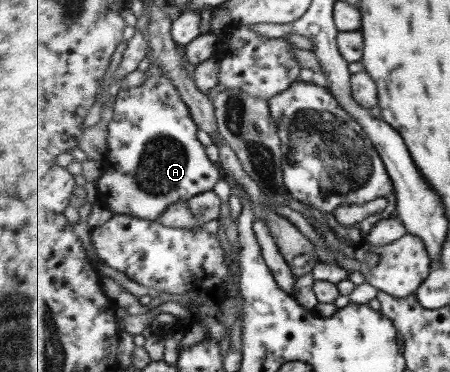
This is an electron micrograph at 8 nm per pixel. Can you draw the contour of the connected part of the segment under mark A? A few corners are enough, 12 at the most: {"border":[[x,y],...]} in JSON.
{"border":[[174,80],[116,94],[98,202],[157,221],[225,176]]}

